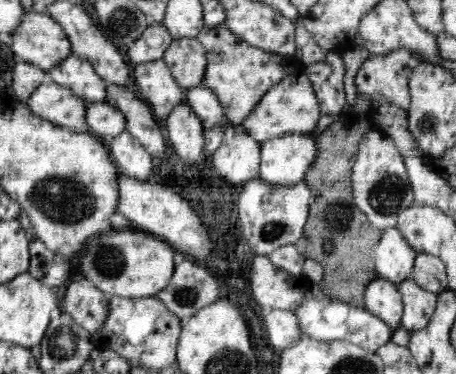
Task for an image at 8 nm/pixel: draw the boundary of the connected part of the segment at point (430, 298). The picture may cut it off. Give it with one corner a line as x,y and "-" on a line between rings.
412,279
402,281
398,287
404,302
401,326
408,332
424,330
436,310
438,294
422,289

